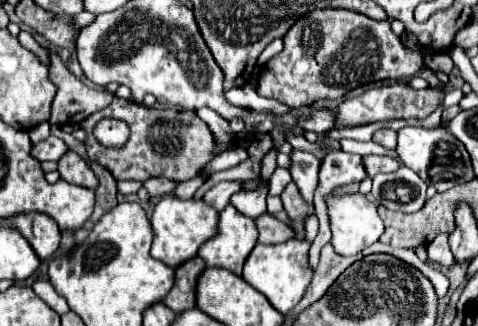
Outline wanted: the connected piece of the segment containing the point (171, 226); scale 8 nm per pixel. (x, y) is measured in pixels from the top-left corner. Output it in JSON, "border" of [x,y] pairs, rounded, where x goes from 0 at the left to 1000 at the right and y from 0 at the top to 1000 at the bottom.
{"border":[[[351,595],[351,601],[339,601],[335,620],[326,626],[314,669],[314,693],[322,712],[314,779],[326,798],[351,810],[356,822],[368,822],[381,804],[389,804],[389,791],[406,791],[414,773],[414,755],[423,755],[423,742],[431,742],[439,724],[452,718],[456,644],[448,644],[427,613],[406,613],[406,607],[377,613]]]}

